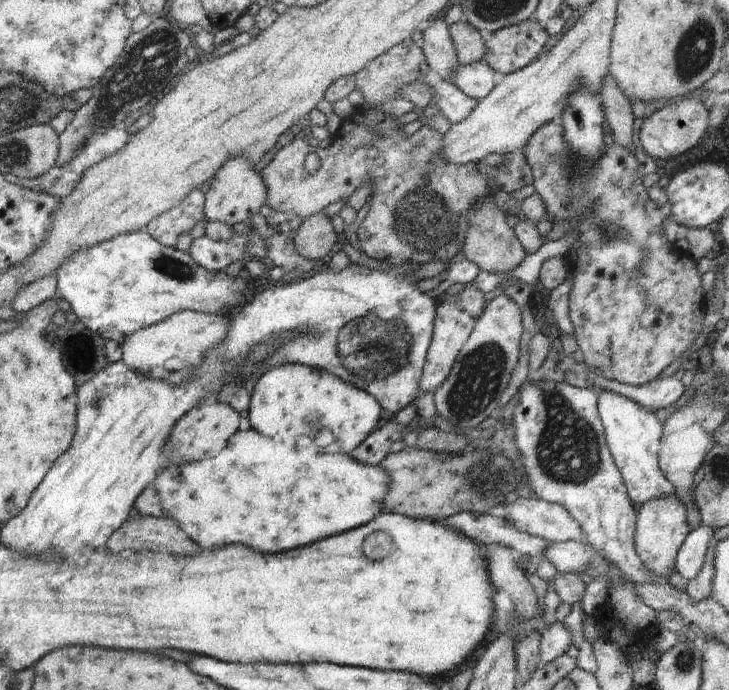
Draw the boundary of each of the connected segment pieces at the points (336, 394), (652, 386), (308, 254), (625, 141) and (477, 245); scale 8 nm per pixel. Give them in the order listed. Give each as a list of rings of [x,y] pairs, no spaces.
[[[286,363],[270,368],[250,387],[252,391],[248,414],[251,428],[290,447],[313,445],[317,432],[321,428],[329,428],[333,434],[333,441],[338,443],[338,453],[348,455],[376,428],[382,414],[382,407],[371,394],[336,378],[331,372],[303,364]]]
[[[590,370],[586,375],[597,387],[628,397],[636,401],[641,407],[650,410],[666,408],[686,393],[686,387],[682,381],[674,376],[653,380],[640,386],[630,386],[630,384],[622,384],[616,380],[608,380],[608,378]]]
[[[320,212],[303,219],[293,241],[297,251],[304,258],[319,260],[323,267],[325,261],[337,248],[340,236],[334,231],[331,219]]]
[[[610,74],[604,79],[599,97],[605,107],[606,122],[610,126],[615,143],[633,149],[634,116],[632,115],[631,102],[627,96],[624,96],[624,93]]]
[[[487,196],[483,201],[474,204],[468,215],[469,227],[464,246],[466,258],[476,264],[480,270],[486,270],[490,274],[500,274],[514,270],[524,258],[526,252],[515,232],[506,224],[506,216],[495,204],[494,198]]]

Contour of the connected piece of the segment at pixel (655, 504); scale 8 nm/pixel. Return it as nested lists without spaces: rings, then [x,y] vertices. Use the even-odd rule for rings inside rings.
[[[675,494],[644,503],[637,512],[635,526],[635,551],[644,568],[661,579],[668,579],[675,571],[676,555],[690,531],[685,506]]]

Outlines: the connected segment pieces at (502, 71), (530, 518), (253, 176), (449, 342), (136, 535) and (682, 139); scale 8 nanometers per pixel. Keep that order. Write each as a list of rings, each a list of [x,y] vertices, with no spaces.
[[[533,18],[527,21],[498,29],[492,34],[485,35],[486,54],[483,56],[484,62],[495,70],[499,76],[507,75],[525,66],[528,66],[532,61],[544,52],[546,42],[549,35],[544,27]]]
[[[518,497],[497,512],[504,519],[510,519],[520,531],[529,532],[545,538],[552,543],[560,541],[587,540],[580,524],[574,520],[569,512],[558,503],[551,503],[542,499],[525,499]]]
[[[244,157],[228,159],[213,176],[205,187],[205,220],[213,223],[224,223],[229,227],[238,222],[250,223],[250,218],[258,213],[265,204],[267,188],[265,187],[261,172],[254,171]]]
[[[454,299],[445,303],[440,302],[435,311],[436,318],[434,319],[431,343],[429,344],[425,358],[426,362],[423,366],[419,392],[435,392],[444,380],[446,380],[446,377],[452,370],[456,357],[459,355],[460,349],[469,339],[477,323],[477,319],[469,312],[466,312],[466,309]]]
[[[132,513],[128,520],[108,538],[106,541],[106,549],[109,553],[118,554],[118,552],[126,551],[152,551],[153,553],[168,552],[168,554],[178,554],[178,556],[188,556],[188,554],[196,554],[200,552],[201,546],[192,540],[180,525],[168,516],[164,518],[156,518],[148,515],[140,516]]]
[[[698,98],[683,99],[654,111],[640,129],[640,144],[655,160],[670,160],[694,148],[709,132],[709,110]]]

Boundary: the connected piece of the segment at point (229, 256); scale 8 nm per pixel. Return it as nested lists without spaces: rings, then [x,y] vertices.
[[[233,232],[229,241],[213,241],[208,235],[203,235],[197,239],[192,239],[188,248],[189,255],[204,268],[209,271],[224,271],[226,266],[236,262],[236,260],[246,260],[249,258],[245,254],[245,246],[252,236],[240,236]]]

